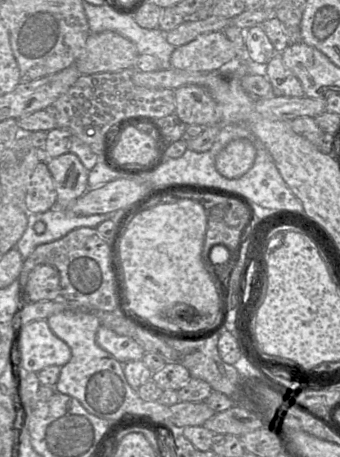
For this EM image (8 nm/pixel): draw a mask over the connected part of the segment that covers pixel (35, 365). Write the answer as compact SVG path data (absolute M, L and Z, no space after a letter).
M46 320L26 325L18 338L24 348L25 373L39 373L48 366L64 366L71 359L70 347L50 329Z

